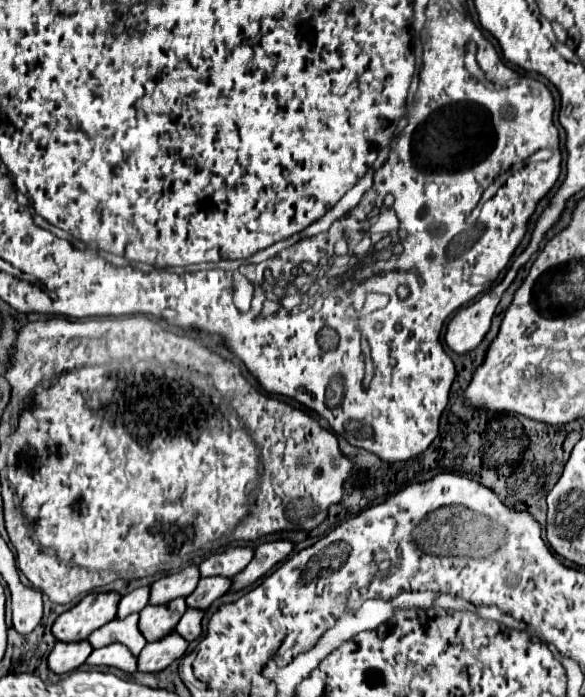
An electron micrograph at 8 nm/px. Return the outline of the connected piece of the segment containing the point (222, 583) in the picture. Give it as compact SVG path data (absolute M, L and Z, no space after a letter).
M219 575L201 579L197 589L187 597L187 605L195 609L207 609L217 597L225 595L231 589L231 579L223 579Z

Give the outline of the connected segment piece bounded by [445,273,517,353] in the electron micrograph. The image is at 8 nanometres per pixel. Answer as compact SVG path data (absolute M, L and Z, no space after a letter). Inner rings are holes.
M505 273L505 277L495 283L483 297L463 305L447 323L445 329L445 343L455 353L467 353L473 351L489 331L495 307L503 295L503 291L511 285L517 273Z

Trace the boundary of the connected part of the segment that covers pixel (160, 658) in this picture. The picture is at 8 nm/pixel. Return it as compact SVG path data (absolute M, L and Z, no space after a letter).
M171 631L171 635L165 635L163 639L157 639L155 643L147 643L143 651L137 657L139 671L161 671L169 667L175 659L179 659L187 651L187 641L177 633Z

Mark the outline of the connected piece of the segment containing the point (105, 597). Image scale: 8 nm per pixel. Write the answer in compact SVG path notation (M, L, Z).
M101 591L85 595L75 607L61 613L53 625L53 633L59 641L83 641L95 629L115 619L121 595L115 591Z

